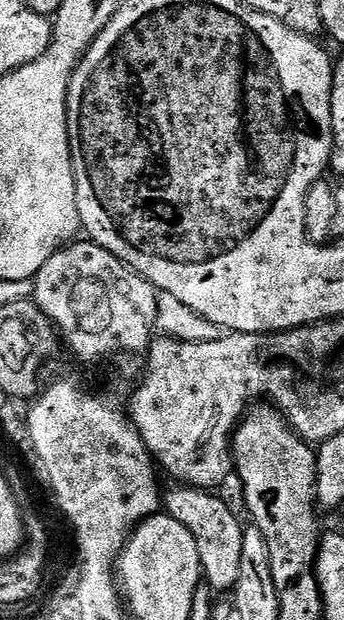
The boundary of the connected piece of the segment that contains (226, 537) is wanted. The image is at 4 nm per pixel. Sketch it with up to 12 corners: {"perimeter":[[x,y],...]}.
{"perimeter":[[173,486],[163,508],[195,538],[214,593],[239,576],[245,528],[212,491]]}

